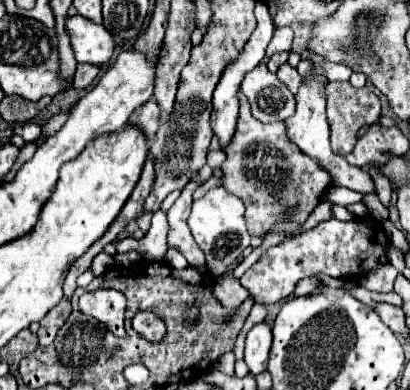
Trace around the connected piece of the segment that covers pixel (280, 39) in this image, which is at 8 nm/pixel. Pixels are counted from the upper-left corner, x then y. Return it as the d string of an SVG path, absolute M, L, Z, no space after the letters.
M277 28L273 34L273 40L267 48L267 56L273 52L291 52L291 42L293 42L293 30L291 28Z

